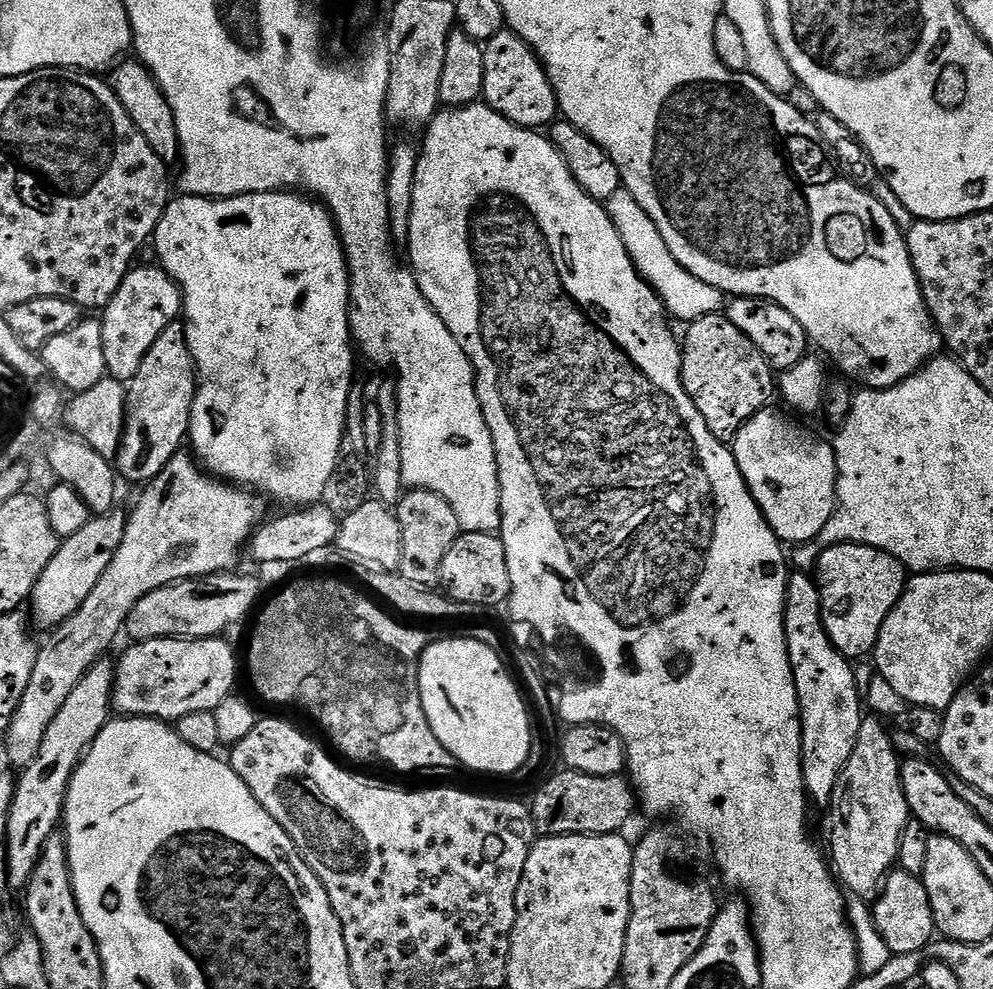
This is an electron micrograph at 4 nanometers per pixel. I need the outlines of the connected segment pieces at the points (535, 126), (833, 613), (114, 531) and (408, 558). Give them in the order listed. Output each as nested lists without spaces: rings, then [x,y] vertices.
[[[510,30],[494,34],[483,49],[486,62],[483,103],[518,126],[533,130],[547,129],[558,116],[556,95],[534,49]]]
[[[836,544],[823,549],[814,569],[820,586],[826,634],[842,655],[853,662],[877,651],[882,622],[904,592],[906,569],[899,560],[865,544]]]
[[[113,510],[107,514],[93,515],[86,522],[86,526],[82,526],[82,530],[78,530],[78,534],[63,537],[58,554],[54,554],[54,558],[50,558],[50,566],[46,566],[46,570],[42,570],[42,578],[38,578],[32,591],[30,616],[35,623],[37,620],[42,627],[48,628],[47,630],[55,630],[63,620],[70,618],[70,614],[74,614],[78,610],[78,606],[82,606],[82,602],[86,602],[86,598],[90,598],[90,590],[94,590],[94,586],[98,586],[98,578],[102,578],[102,574],[106,574],[106,566],[110,566],[114,554],[118,554],[125,523],[125,513]]]
[[[414,488],[405,491],[394,511],[402,526],[402,562],[398,569],[400,576],[423,588],[436,588],[440,583],[442,562],[450,546],[458,542],[462,531],[458,514],[454,514],[454,506],[450,506],[446,498],[434,494],[429,488]]]

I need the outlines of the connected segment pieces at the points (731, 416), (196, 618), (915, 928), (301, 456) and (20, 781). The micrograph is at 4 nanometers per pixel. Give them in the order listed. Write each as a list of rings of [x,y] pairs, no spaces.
[[[717,314],[715,316],[703,316],[697,320],[691,321],[687,325],[688,333],[682,336],[682,355],[680,357],[680,381],[684,384],[686,394],[698,406],[698,414],[706,422],[710,434],[714,438],[731,442],[736,439],[738,430],[754,418],[754,414],[764,411],[769,407],[771,396],[774,396],[774,369],[746,338],[736,326],[728,321],[727,315]]]
[[[235,571],[215,572],[212,576],[199,576],[196,580],[180,580],[146,594],[130,610],[126,621],[126,636],[132,642],[141,640],[210,640],[224,634],[231,624],[236,624],[252,607],[257,607],[260,584],[252,576],[236,576]]]
[[[899,870],[889,872],[887,880],[884,881],[884,891],[875,901],[871,914],[877,930],[880,931],[880,937],[893,956],[923,952],[937,935],[930,894],[926,894],[923,879],[914,874]]]
[[[285,190],[282,192],[251,192],[245,196],[226,196],[223,198],[189,196],[187,194],[180,194],[177,195],[177,197],[177,200],[176,197],[169,199],[168,208],[162,214],[162,218],[158,222],[158,226],[154,233],[154,245],[156,244],[156,252],[160,255],[160,260],[158,260],[159,267],[165,268],[165,270],[171,274],[174,283],[180,285],[180,291],[182,293],[182,316],[186,321],[188,345],[190,346],[192,362],[196,366],[196,374],[198,377],[198,387],[196,389],[196,397],[194,398],[194,406],[192,407],[192,421],[188,427],[188,440],[190,441],[190,448],[191,444],[193,448],[191,451],[194,453],[195,459],[199,461],[211,475],[225,482],[243,486],[245,489],[255,490],[257,493],[267,497],[269,501],[272,499],[277,500],[280,504],[292,504],[288,506],[311,506],[319,504],[324,499],[326,482],[330,482],[330,474],[334,474],[336,464],[340,461],[342,449],[346,444],[344,429],[348,427],[348,399],[350,398],[350,390],[354,383],[354,377],[352,377],[352,352],[354,353],[354,344],[348,322],[348,313],[350,311],[348,263],[344,257],[344,248],[340,245],[340,236],[336,233],[336,224],[332,220],[332,214],[323,204],[317,202],[315,199],[309,198],[304,194],[297,194],[292,190]]]
[[[101,658],[86,674],[82,674],[82,682],[74,686],[74,690],[66,698],[62,710],[54,714],[54,722],[46,726],[46,734],[42,734],[42,746],[38,746],[38,754],[34,754],[34,762],[30,762],[19,773],[16,780],[14,802],[8,815],[8,884],[12,888],[27,889],[28,879],[40,861],[42,850],[46,846],[46,838],[57,831],[64,814],[64,803],[72,775],[84,760],[88,748],[98,738],[98,734],[108,724],[114,712],[112,691],[116,681],[116,664]]]

